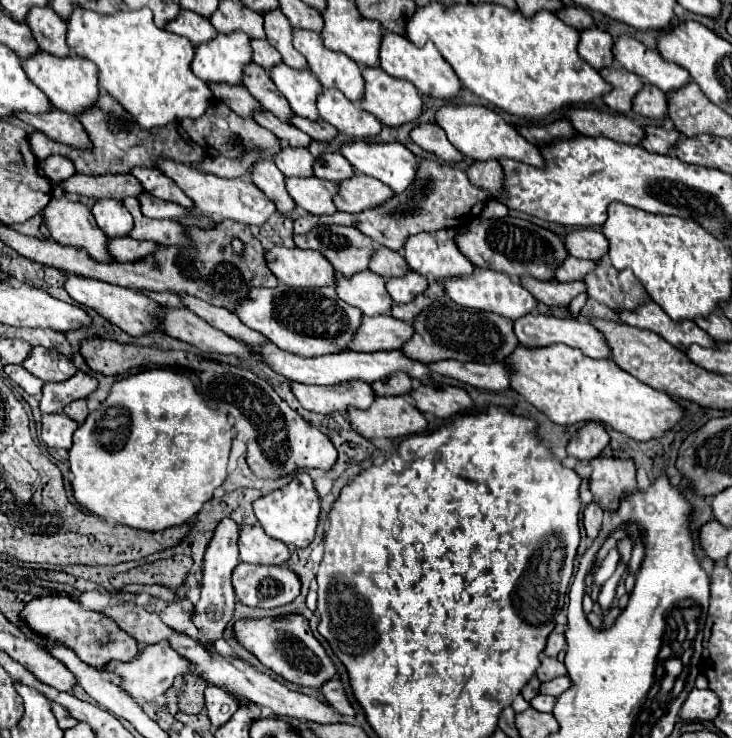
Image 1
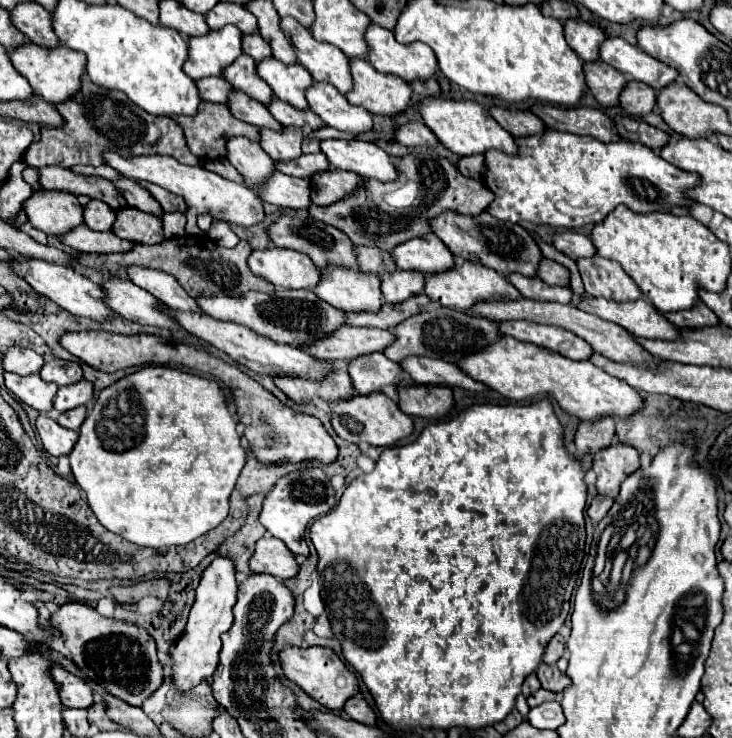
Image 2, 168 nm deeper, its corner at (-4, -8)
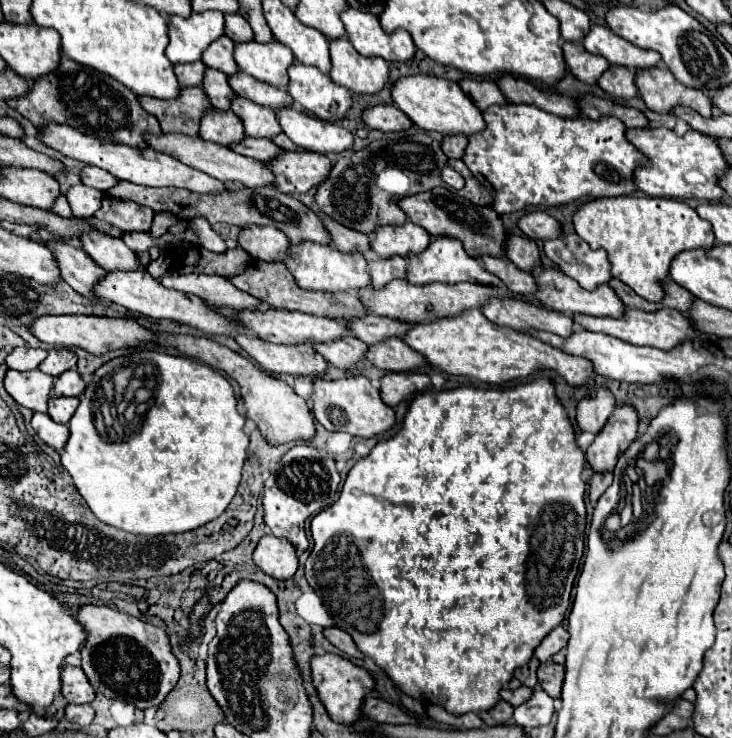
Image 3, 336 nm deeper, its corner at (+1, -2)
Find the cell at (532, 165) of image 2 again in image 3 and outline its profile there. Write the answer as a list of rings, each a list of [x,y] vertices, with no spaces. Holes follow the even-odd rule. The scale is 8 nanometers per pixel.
[[[506,104],[492,106],[484,110],[484,120],[488,128],[480,134],[472,134],[468,140],[468,150],[464,154],[464,162],[472,176],[492,194],[492,208],[498,214],[512,214],[524,210],[528,206],[564,206],[576,202],[580,198],[616,198],[638,192],[634,182],[634,168],[638,164],[648,164],[648,158],[632,146],[626,138],[626,126],[622,120],[614,116],[602,116],[600,120],[590,118],[560,118],[544,112],[536,106],[526,104]]]

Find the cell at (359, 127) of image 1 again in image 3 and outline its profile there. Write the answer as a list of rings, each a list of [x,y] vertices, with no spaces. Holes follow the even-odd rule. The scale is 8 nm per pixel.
[[[296,62],[290,66],[288,76],[288,94],[294,98],[294,102],[320,120],[344,120],[346,112],[352,108],[352,94],[346,88],[334,84],[332,78],[320,70]]]

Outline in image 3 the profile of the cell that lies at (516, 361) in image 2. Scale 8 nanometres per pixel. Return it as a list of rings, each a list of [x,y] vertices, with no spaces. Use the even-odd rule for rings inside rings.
[[[466,310],[456,318],[438,318],[428,324],[416,324],[402,340],[416,352],[420,352],[430,362],[430,366],[440,368],[448,374],[476,378],[492,386],[502,386],[518,378],[528,378],[530,372],[552,370],[568,386],[584,388],[594,374],[592,364],[586,362],[586,358],[564,354],[530,334],[500,328],[490,322],[480,310]]]

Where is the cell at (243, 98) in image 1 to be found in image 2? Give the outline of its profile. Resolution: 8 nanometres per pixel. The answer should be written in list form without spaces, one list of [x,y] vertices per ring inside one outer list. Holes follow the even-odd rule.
[[[209,76],[209,78],[201,78],[195,82],[201,100],[209,100],[209,102],[219,102],[225,104],[229,98],[229,92],[233,90],[233,86],[229,82],[225,82],[223,78],[217,76]]]

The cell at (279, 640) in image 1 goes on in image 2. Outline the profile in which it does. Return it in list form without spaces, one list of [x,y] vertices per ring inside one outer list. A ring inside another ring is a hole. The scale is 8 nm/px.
[[[311,646],[311,648],[285,648],[279,654],[281,668],[285,676],[299,684],[313,700],[317,700],[321,706],[327,710],[343,710],[345,702],[353,698],[359,692],[359,682],[355,674],[345,666],[345,662],[339,660],[339,656],[331,648],[321,648],[321,646]]]

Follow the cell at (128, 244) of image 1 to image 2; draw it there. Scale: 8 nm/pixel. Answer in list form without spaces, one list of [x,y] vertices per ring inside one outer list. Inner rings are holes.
[[[85,224],[75,226],[67,234],[61,234],[59,240],[71,246],[73,250],[85,254],[111,254],[111,252],[125,252],[133,248],[133,242],[117,238],[113,232],[95,232]]]

